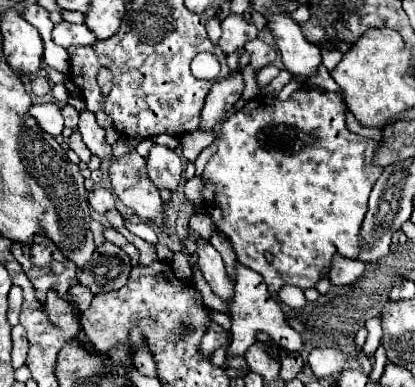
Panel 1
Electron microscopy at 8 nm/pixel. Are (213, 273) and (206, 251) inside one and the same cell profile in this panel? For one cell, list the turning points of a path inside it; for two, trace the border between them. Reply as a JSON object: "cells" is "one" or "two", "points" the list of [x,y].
{"cells":"one","points":[[208,262]]}

